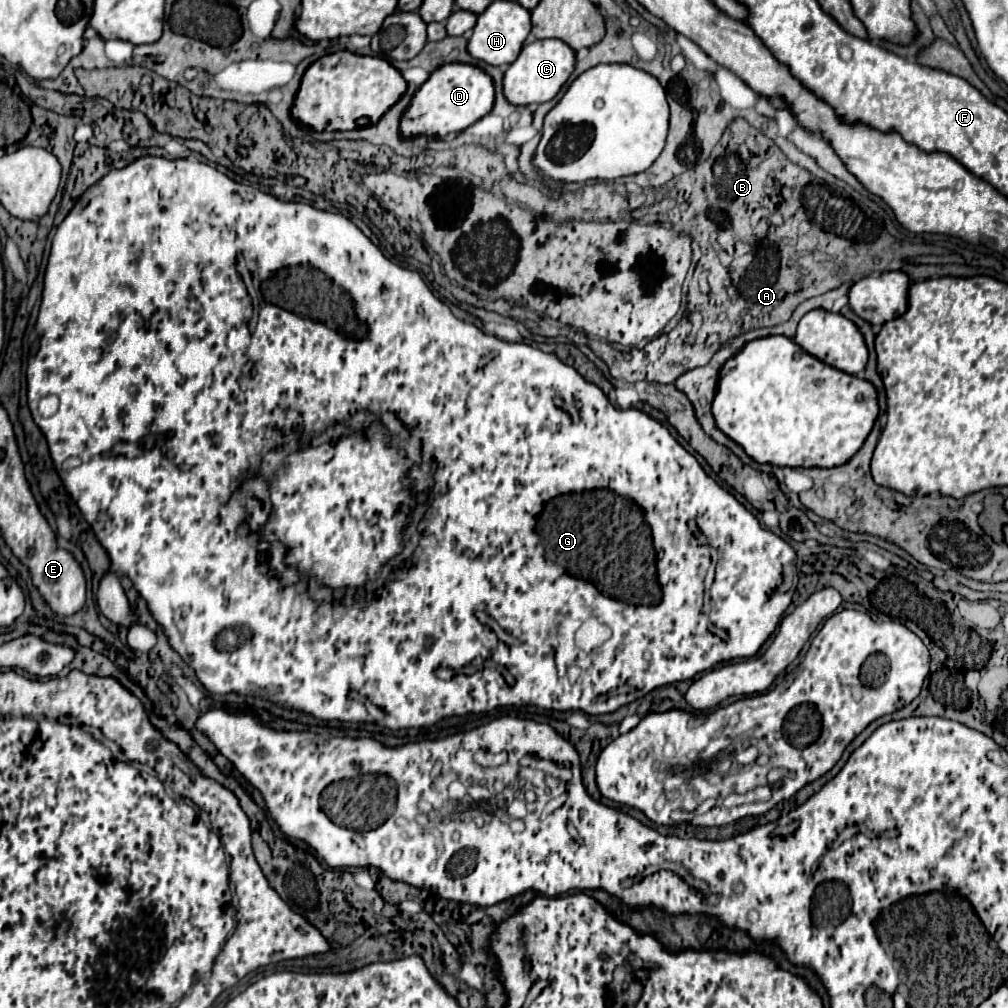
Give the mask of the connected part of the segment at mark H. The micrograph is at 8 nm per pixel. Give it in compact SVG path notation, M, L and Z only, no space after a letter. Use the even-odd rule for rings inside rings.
M493 1L477 19L467 51L471 57L489 65L511 65L521 53L527 35L531 33L531 11L517 1Z

